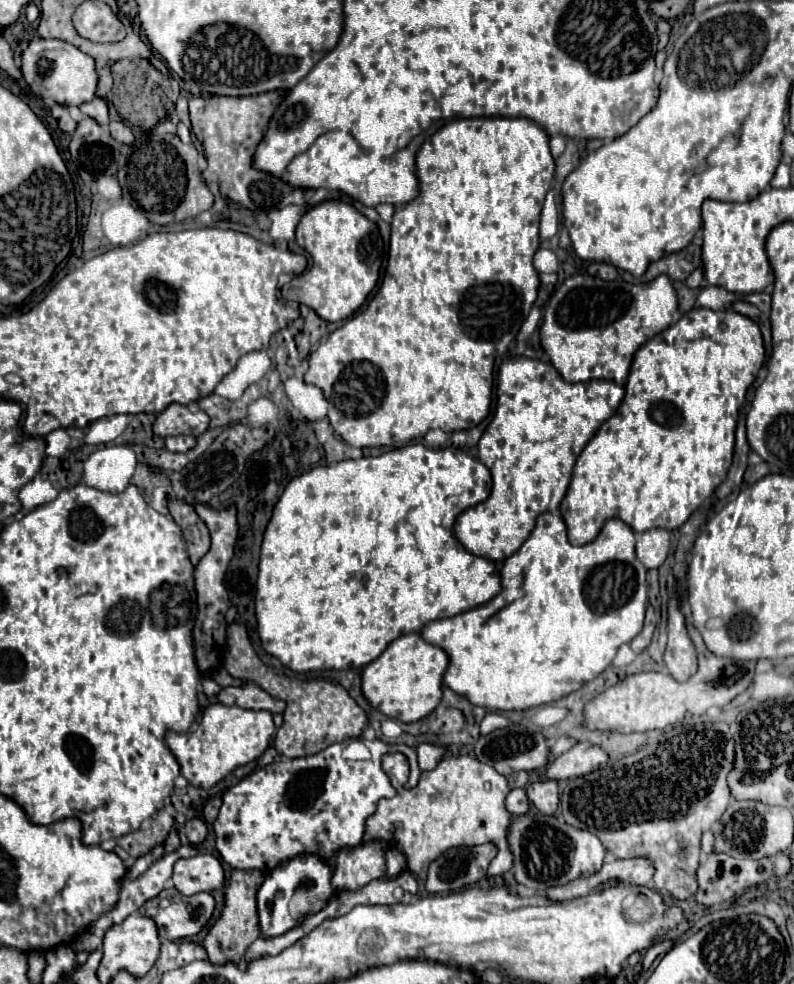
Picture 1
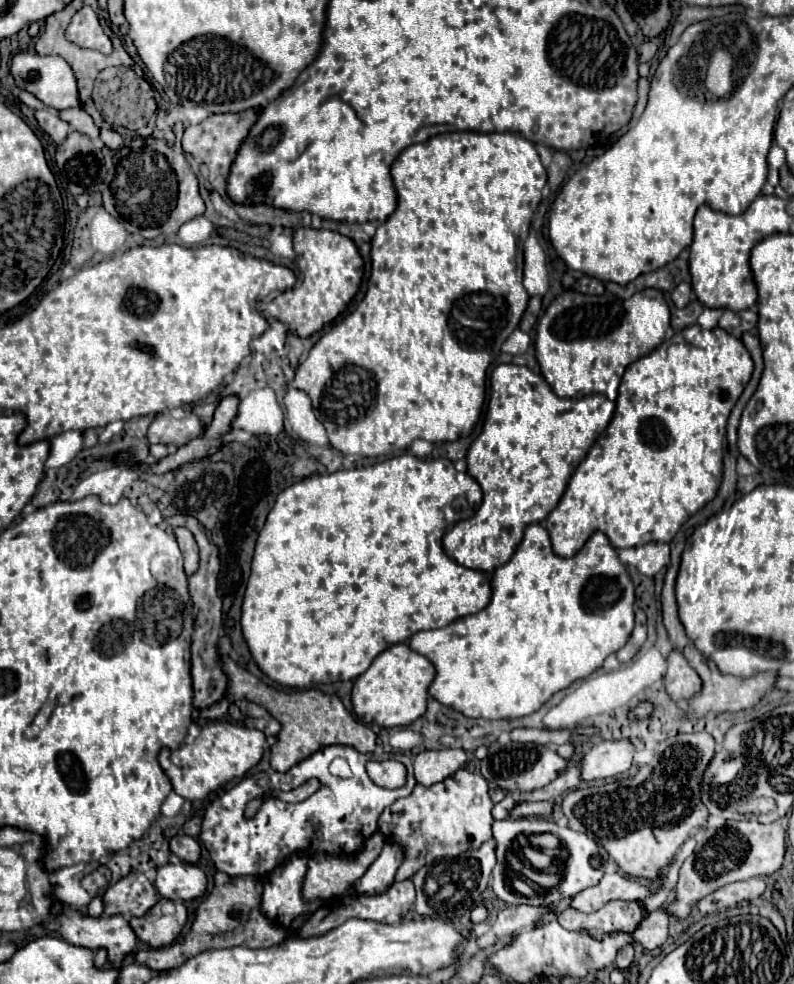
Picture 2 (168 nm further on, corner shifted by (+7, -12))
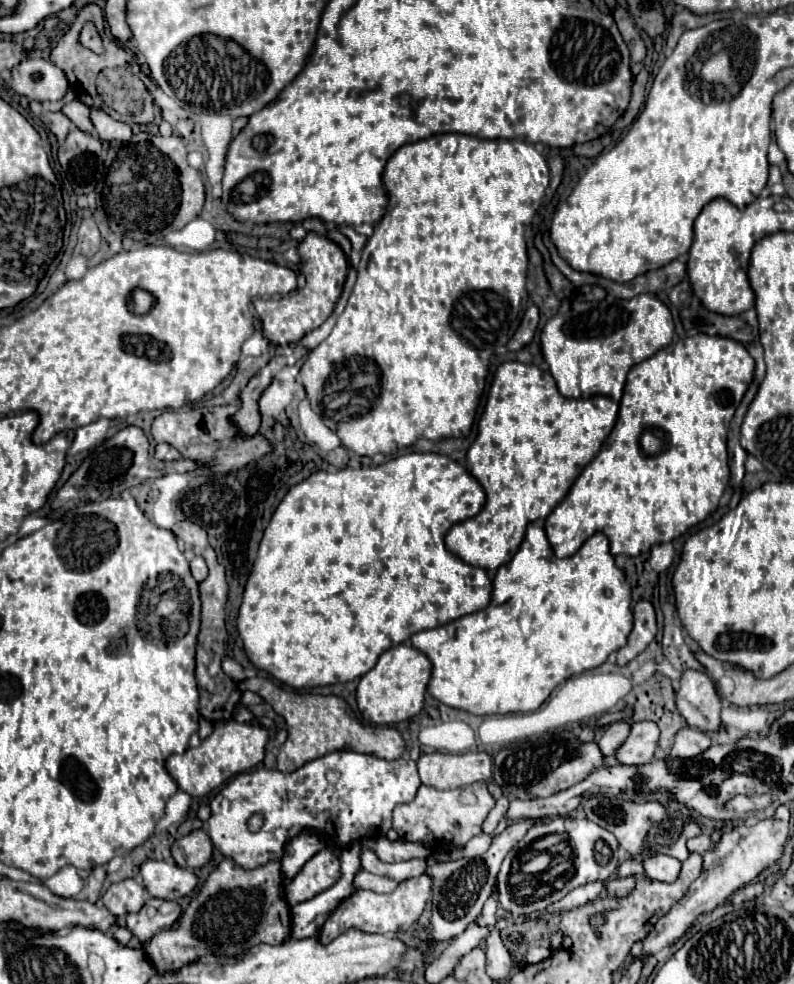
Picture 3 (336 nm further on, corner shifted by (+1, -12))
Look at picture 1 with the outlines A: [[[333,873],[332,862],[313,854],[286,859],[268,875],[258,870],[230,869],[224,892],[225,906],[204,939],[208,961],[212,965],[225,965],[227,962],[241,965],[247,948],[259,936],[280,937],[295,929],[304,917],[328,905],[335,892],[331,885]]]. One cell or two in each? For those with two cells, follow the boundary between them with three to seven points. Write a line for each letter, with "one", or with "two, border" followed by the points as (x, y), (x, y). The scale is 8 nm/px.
A: two, border (267, 875), (255, 893), (255, 907), (260, 935)

